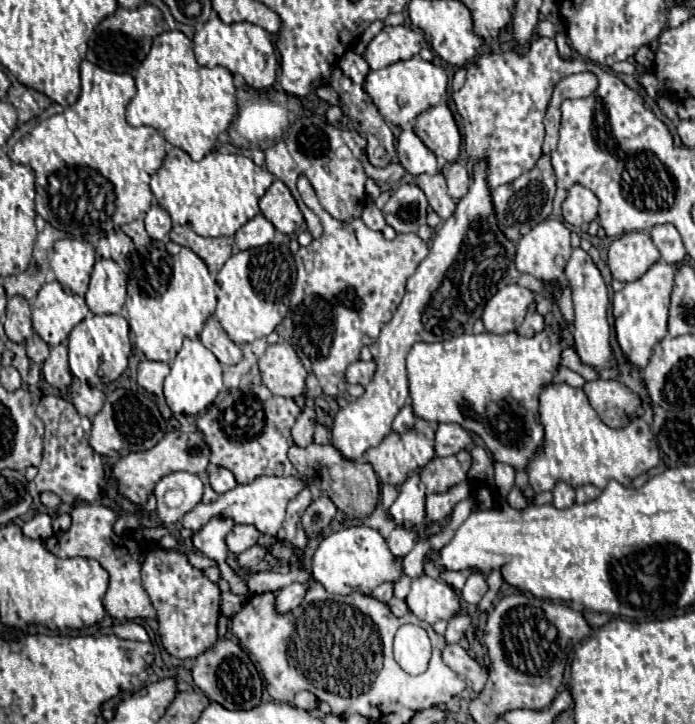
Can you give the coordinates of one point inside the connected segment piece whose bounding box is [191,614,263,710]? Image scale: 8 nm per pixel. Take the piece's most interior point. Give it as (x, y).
(225, 673)

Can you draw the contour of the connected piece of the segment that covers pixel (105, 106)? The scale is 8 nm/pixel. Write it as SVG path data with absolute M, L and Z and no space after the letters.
M87 60L81 62L81 96L79 100L69 106L69 108L62 107L57 103L53 103L48 107L41 116L30 120L27 124L18 127L15 130L15 134L7 140L7 154L11 158L11 162L15 164L29 164L35 172L35 188L37 188L37 198L35 198L35 210L39 216L45 218L45 222L49 222L53 228L57 230L63 230L71 236L91 236L95 232L105 232L105 224L107 222L113 222L115 226L115 218L117 218L117 226L121 224L127 224L127 222L133 222L139 214L147 212L149 206L151 206L151 200L153 200L153 194L151 194L151 188L149 188L149 178L153 172L157 172L165 160L165 138L155 130L155 128L131 128L125 120L125 106L131 102L131 98L135 96L135 80L133 76L129 74L115 74L115 72L107 72Z

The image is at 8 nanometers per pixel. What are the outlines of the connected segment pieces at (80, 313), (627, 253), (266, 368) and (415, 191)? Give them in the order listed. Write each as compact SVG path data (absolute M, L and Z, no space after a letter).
M59 282L45 284L33 300L33 328L49 346L65 342L69 332L89 314L85 300Z
M627 232L609 246L609 268L619 282L639 280L659 258L647 232Z
M287 342L267 346L263 358L259 360L259 370L263 384L275 396L297 398L305 392L307 370L303 368L293 346Z
M401 184L383 206L383 216L395 232L417 232L427 218L427 196L417 184Z

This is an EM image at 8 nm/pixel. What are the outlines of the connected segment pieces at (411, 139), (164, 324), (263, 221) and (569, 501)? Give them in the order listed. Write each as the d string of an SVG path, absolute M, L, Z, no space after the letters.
M407 128L399 134L397 156L401 166L413 176L439 172L437 158L433 156L433 152L429 152L429 148L425 148L425 144L421 144L421 138L413 132L413 128Z
M143 240L133 242L133 250L129 252L129 296L125 308L129 312L129 326L135 332L135 346L149 358L161 362L173 362L183 338L197 338L207 322L207 318L215 312L217 294L215 280L209 276L205 262L189 248L179 246L175 242L161 240Z
M257 214L255 218L251 218L245 226L237 230L235 244L239 250L249 250L255 246L269 244L273 236L275 236L275 226L263 214Z
M559 482L555 486L553 496L555 496L553 498L553 506L555 508L569 508L569 506L575 504L575 490L569 484L565 484L565 482Z

